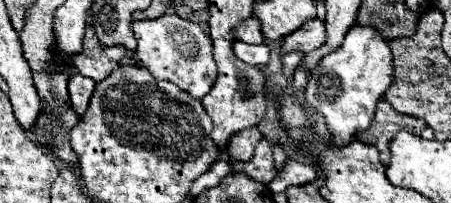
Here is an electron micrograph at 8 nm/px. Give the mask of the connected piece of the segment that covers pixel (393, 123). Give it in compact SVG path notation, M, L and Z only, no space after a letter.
M380 101L376 105L376 117L372 121L372 125L358 133L356 139L368 145L374 145L380 151L380 161L384 165L388 165L390 161L390 141L396 133L400 131L408 131L414 135L420 135L422 129L426 127L426 121L420 117L410 117L410 115L402 115L398 111L394 111L386 101Z

